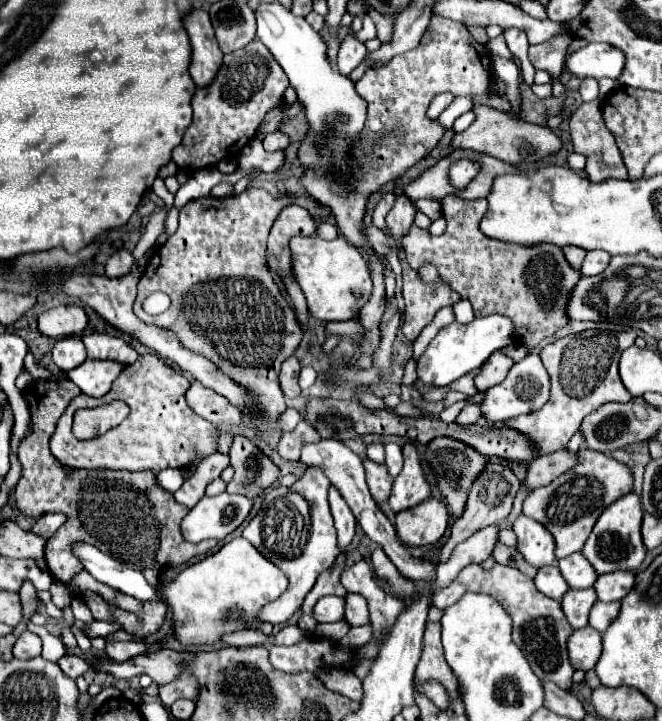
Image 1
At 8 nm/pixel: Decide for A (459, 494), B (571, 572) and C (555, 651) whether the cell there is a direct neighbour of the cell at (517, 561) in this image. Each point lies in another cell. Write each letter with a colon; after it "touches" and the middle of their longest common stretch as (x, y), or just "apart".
A: apart
B: apart
C: touches (515, 568)

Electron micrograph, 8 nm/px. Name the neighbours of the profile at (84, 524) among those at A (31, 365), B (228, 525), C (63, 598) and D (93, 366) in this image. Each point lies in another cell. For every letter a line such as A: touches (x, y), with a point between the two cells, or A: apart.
A: touches (43, 378)
B: touches (189, 540)
C: touches (62, 583)
D: touches (73, 382)

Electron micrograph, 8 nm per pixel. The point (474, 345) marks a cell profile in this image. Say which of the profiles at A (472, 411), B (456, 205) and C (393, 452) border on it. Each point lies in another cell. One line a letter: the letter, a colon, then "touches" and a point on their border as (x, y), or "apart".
A: apart
B: touches (506, 316)
C: apart

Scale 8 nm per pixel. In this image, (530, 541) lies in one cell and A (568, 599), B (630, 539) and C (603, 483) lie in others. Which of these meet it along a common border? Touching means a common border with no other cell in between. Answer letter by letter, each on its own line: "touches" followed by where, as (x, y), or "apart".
A: apart
B: apart
C: touches (547, 529)

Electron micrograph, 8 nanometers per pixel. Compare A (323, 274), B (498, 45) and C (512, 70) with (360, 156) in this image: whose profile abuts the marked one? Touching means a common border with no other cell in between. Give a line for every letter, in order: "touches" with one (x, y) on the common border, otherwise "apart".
A: touches (368, 269)
B: touches (487, 50)
C: touches (489, 67)

